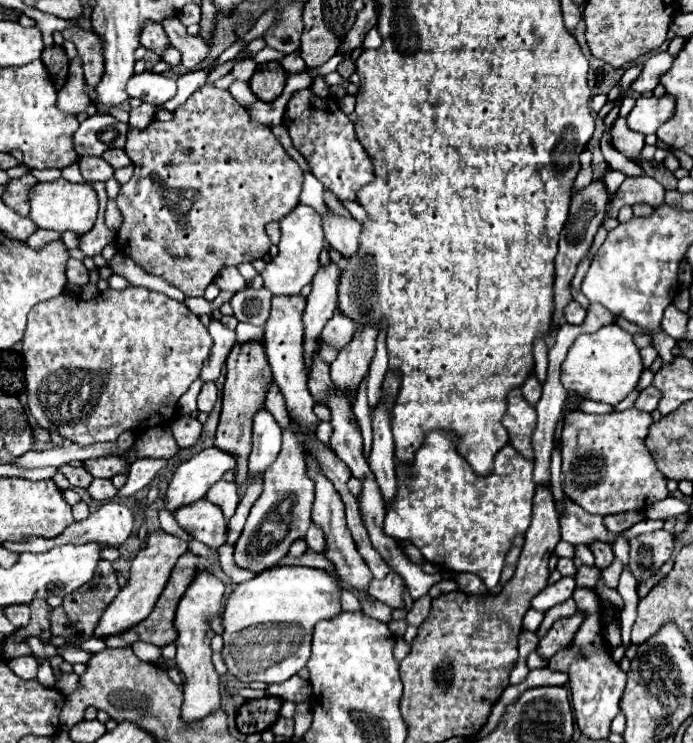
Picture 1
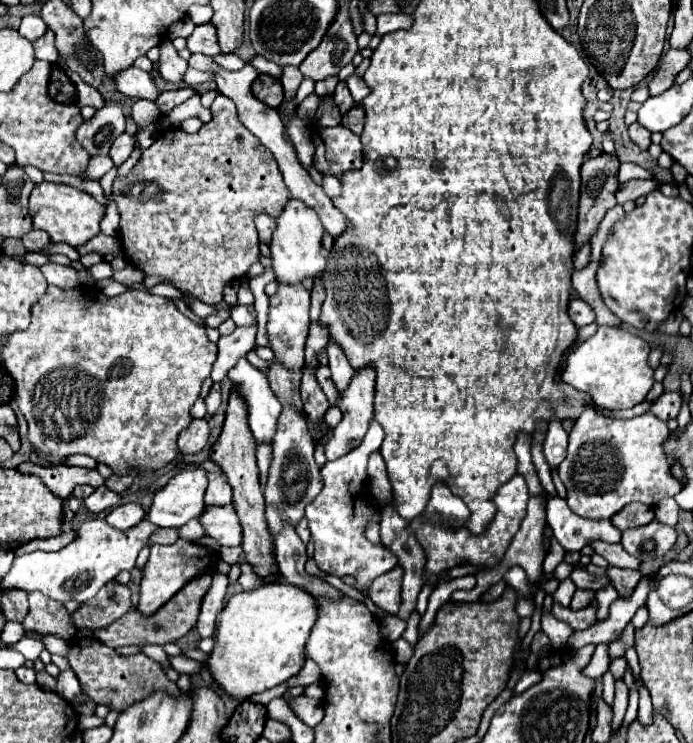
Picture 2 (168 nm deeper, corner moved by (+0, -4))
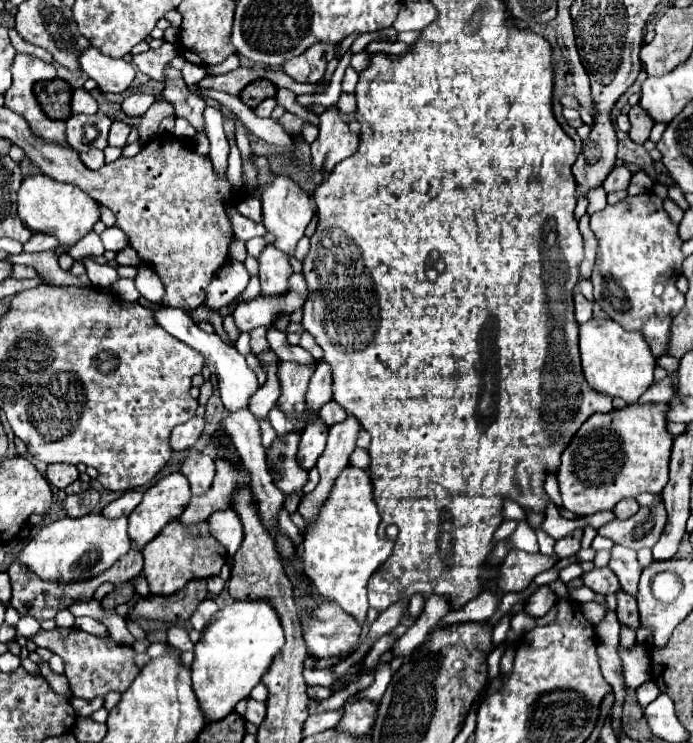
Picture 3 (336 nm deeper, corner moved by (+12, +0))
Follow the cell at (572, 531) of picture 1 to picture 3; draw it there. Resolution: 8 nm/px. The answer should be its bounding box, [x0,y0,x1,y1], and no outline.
[608,545,642,595]

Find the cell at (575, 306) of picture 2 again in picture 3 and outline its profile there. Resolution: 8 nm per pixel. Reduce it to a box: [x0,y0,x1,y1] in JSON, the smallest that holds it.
[574,291,592,323]

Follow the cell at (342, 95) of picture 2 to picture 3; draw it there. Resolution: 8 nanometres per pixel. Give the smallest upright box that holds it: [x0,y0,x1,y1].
[312,105,358,175]

